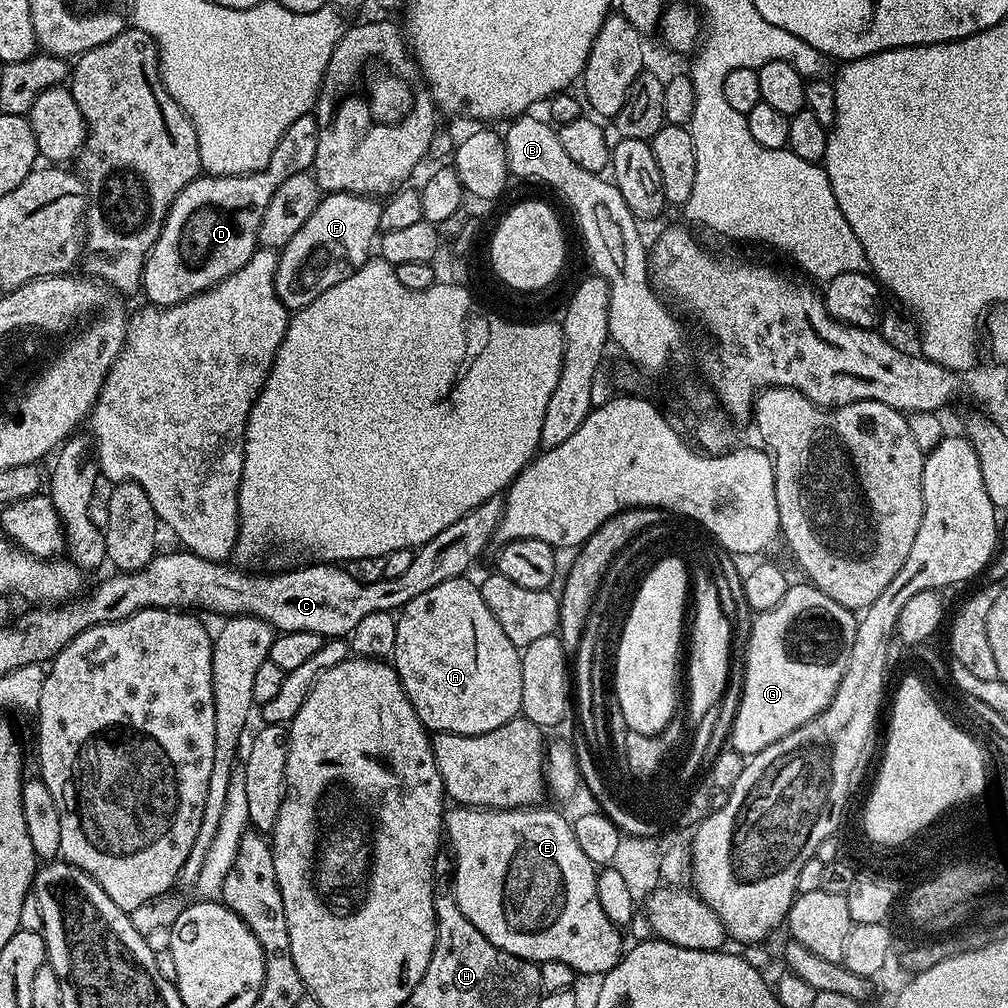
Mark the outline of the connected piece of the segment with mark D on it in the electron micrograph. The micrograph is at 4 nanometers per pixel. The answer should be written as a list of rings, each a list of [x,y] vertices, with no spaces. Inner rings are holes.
[[[315,115],[298,118],[290,122],[290,130],[282,134],[278,146],[274,146],[270,162],[262,170],[245,176],[201,174],[180,191],[178,198],[170,206],[162,230],[144,263],[142,292],[143,295],[148,295],[149,305],[171,308],[173,304],[180,304],[200,292],[210,290],[227,276],[233,276],[238,270],[242,270],[242,266],[252,260],[260,239],[260,219],[270,198],[274,198],[274,190],[278,190],[278,186],[282,186],[286,178],[294,178],[294,174],[302,174],[311,169],[314,154],[318,154],[319,129]]]

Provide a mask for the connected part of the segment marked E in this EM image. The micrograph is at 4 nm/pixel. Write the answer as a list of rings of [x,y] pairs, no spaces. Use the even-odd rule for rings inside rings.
[[[456,806],[446,816],[446,840],[452,843],[452,852],[456,855],[456,889],[454,895],[462,914],[486,934],[494,946],[506,950],[523,960],[539,962],[542,960],[557,960],[566,962],[577,974],[584,972],[597,972],[603,974],[609,972],[613,966],[622,958],[622,947],[620,948],[621,929],[606,918],[606,910],[602,910],[602,902],[598,902],[598,890],[596,889],[597,865],[580,849],[578,838],[574,834],[570,820],[551,812],[545,806],[533,806],[531,808],[469,808],[467,806]]]

